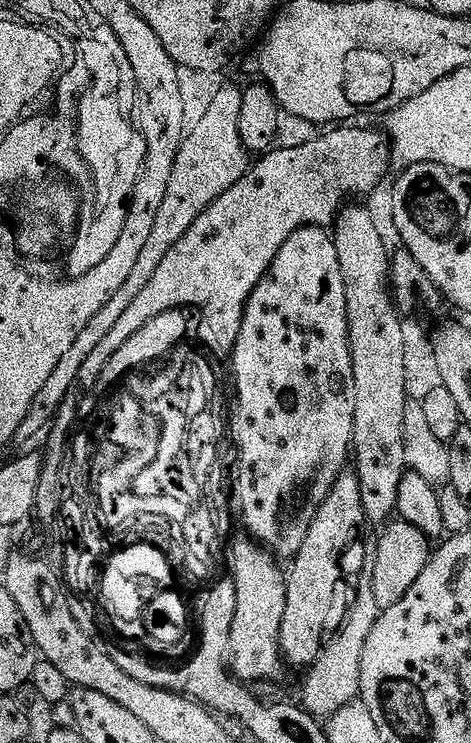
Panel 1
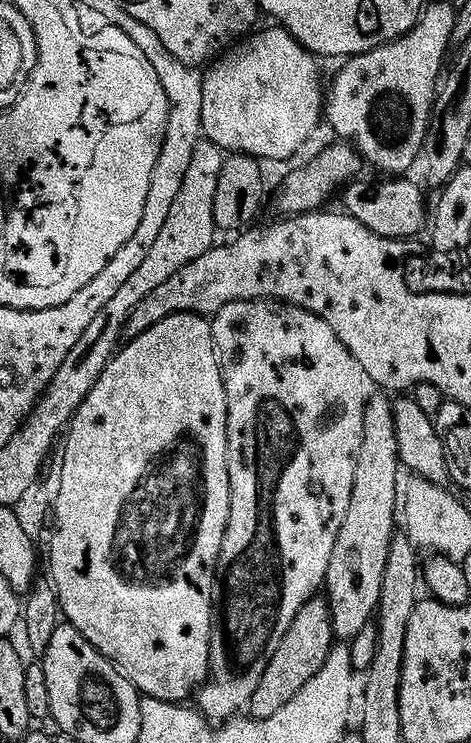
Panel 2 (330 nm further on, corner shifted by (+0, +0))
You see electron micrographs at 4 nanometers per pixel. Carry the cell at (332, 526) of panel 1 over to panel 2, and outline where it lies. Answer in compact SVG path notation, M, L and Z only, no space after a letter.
M313 598L298 610L298 618L290 622L290 630L286 630L286 638L274 650L270 665L259 682L258 690L248 707L249 715L256 720L265 720L273 714L278 714L283 706L322 668L330 650L334 646L332 630L332 615L328 609L327 599Z

